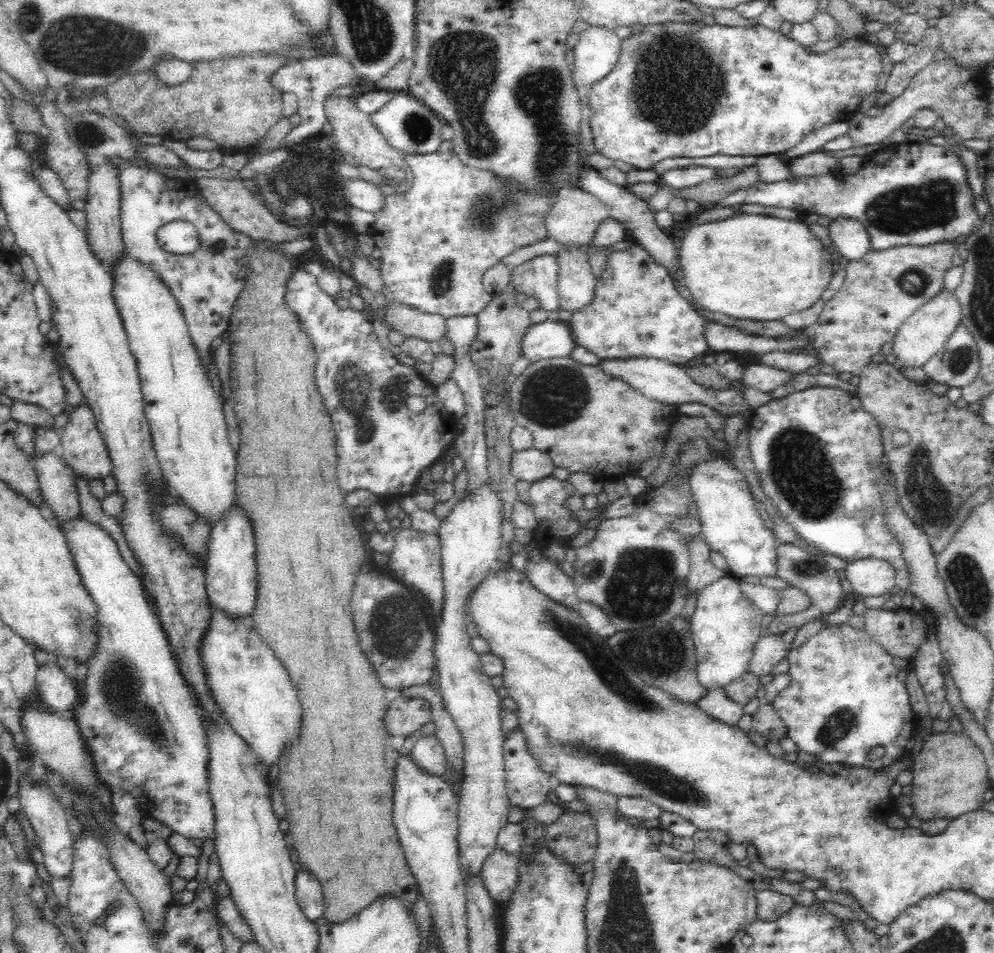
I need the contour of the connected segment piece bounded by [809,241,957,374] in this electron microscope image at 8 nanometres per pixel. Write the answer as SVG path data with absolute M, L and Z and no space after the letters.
M954 241L903 244L884 250L868 249L864 257L845 261L846 274L838 292L824 301L818 320L809 326L810 343L821 362L830 364L836 374L856 374L870 362L870 355L880 357L880 346L891 342L904 320L945 290L944 276L953 267L951 258L956 248Z

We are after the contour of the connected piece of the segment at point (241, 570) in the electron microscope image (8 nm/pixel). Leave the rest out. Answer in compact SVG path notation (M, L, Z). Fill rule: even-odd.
M235 506L226 521L216 524L216 527L210 527L210 532L206 536L206 544L203 545L207 596L213 605L213 609L223 614L225 618L231 618L232 620L251 618L254 610L257 608L260 592L258 588L257 566L255 563L254 535L252 535L251 524L248 524L248 521L239 513L242 509Z

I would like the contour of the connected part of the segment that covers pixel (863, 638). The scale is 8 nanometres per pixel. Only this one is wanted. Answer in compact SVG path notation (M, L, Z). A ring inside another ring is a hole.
M844 622L844 624L836 624L836 626L822 624L822 627L820 627L820 630L818 630L816 634L808 636L808 639L802 642L798 648L790 648L786 654L788 655L790 664L788 671L789 681L784 687L784 690L782 690L780 694L777 694L776 698L770 704L780 713L782 719L786 721L790 739L796 743L799 750L804 750L806 754L817 756L822 762L845 763L852 767L863 767L864 769L872 770L887 767L894 761L899 760L901 756L906 753L906 746L908 746L908 741L913 738L914 722L916 722L917 719L910 705L910 694L904 682L896 675L897 668L892 663L893 656L880 643L871 639L864 629L855 628L846 622Z

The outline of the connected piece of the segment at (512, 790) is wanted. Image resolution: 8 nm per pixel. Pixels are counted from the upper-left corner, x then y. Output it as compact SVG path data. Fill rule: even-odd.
M516 731L503 743L505 787L510 803L531 809L546 802L550 774L536 764L525 747L524 736Z

